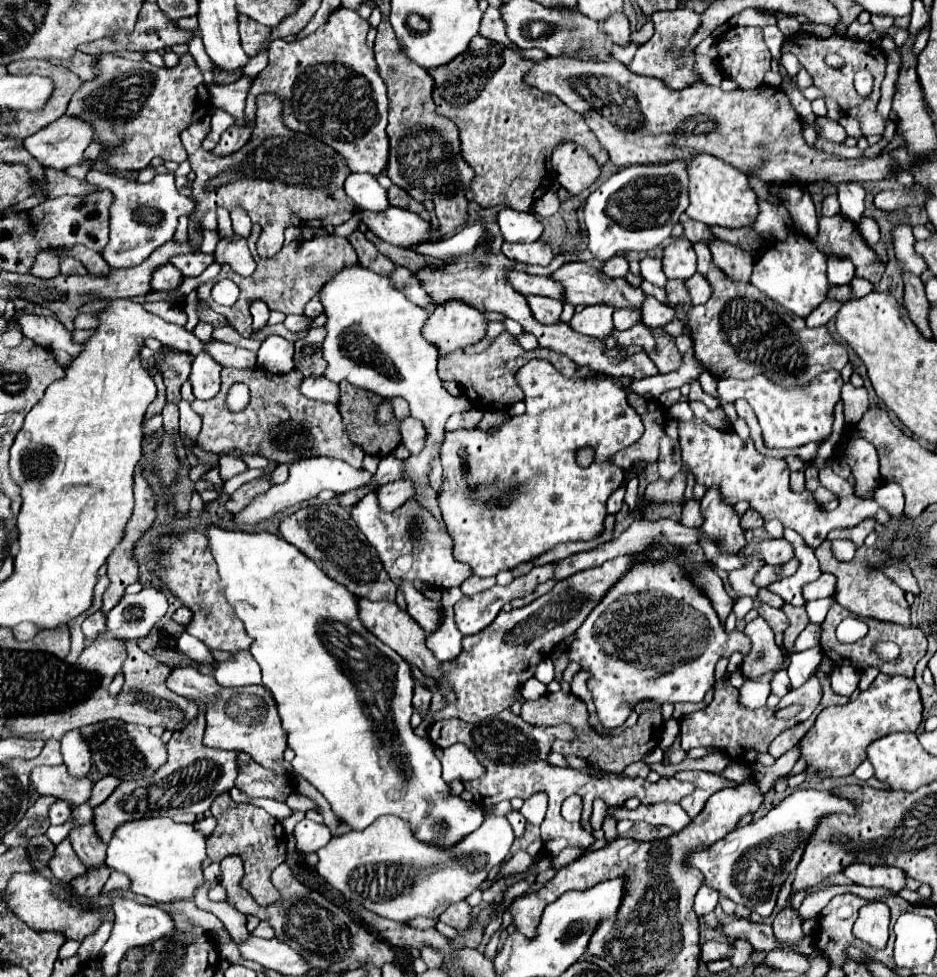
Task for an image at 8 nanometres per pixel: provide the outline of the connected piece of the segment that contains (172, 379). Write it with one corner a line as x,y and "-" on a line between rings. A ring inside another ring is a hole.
161,347
153,353
153,367
163,375
167,387
167,403
179,403
179,389
191,373
191,357
173,347

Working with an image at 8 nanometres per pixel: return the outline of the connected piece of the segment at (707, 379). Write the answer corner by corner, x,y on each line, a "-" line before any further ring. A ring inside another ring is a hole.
704,371
699,377
699,383
702,389
710,394
711,396
717,398
717,377
713,377
709,371

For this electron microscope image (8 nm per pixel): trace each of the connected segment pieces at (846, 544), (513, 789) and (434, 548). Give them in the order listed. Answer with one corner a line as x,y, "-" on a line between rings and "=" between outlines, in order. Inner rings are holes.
833,541
833,553
841,559
841,561
851,561
855,557
855,551
857,551
857,545
853,541
=
509,709
497,713
495,717
483,719
481,723
465,723
461,719
443,719
443,721
435,721
429,729
429,739
433,741
433,745
437,747
449,747
455,743
463,743
467,745
479,759
479,763
485,767
485,775
475,779
475,781
467,781
465,789
473,793
475,803
479,803
481,807
499,803
503,799
511,799
511,797
521,797
527,799
533,793
545,791
549,795
549,809
547,809
547,817
541,829
541,839
545,843
545,851
549,855
557,855
561,849
569,847
569,845
581,845
581,847
591,847
593,845
593,835
587,829
589,825
589,817
591,817
591,805
597,797
601,797
609,807
623,807
623,803
631,797
641,799
641,803
645,805
653,805
653,803
661,803
661,801
681,801
685,795
693,793
693,785
685,783
685,781
677,781
675,777
671,779
659,779
655,783
647,781
647,779
631,779
625,775
617,775
617,773
607,773
605,769
601,769
595,763
587,763
587,769
579,771
579,769
571,769
571,767
551,767
545,763
551,745
555,739
565,739
565,741
573,741
575,739
575,731
571,725
563,723
559,727
533,727
529,723
525,723
521,717
515,717
-
569,795
579,795
583,799
583,815
579,823
567,823
561,817
561,803
569,797
=
375,491
365,495
351,511
353,519
357,521
359,529
365,533
369,543
377,547
377,553
385,565
385,571
393,581
423,581
429,587
437,589
451,589
459,587
465,579
473,575
469,565
457,563
453,559
453,539
447,529
439,525
439,521
419,505
417,499
407,499
401,507
391,513
381,513

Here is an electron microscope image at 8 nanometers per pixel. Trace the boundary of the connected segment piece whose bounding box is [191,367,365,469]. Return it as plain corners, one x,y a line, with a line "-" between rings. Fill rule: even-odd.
225,367
221,379
221,391
211,401
195,399
191,403
191,407
203,417
203,429
197,437
201,449
217,455
233,453
235,457
241,457
243,453
259,453
277,463
291,463
305,455
327,455
361,469
365,453
351,443
337,405
307,399
299,391
303,381
301,371
291,369
287,375
263,375
257,373
257,369
243,371
-
233,383
245,383
251,391
251,401
243,411
231,411
227,407
227,393

